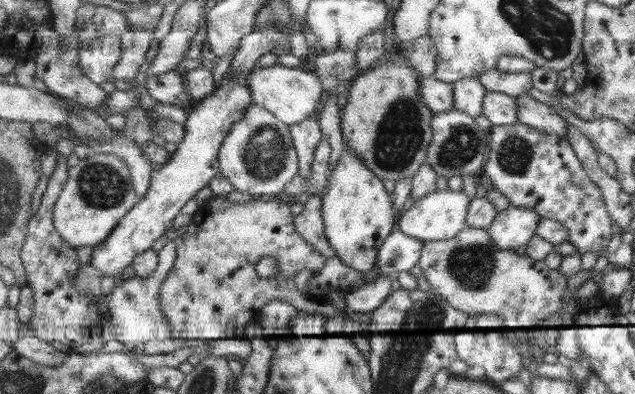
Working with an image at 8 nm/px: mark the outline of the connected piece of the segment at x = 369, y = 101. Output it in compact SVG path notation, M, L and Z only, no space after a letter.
M394 54L392 61L389 59L386 63L375 65L371 70L366 70L354 79L351 91L349 91L349 97L347 97L347 101L342 106L341 122L339 125L341 127L343 143L348 145L377 177L398 182L400 179L412 178L420 170L420 167L426 163L429 144L433 141L432 117L434 115L435 113L429 109L429 106L421 98L421 77L415 76L415 72L413 72L407 58Z

